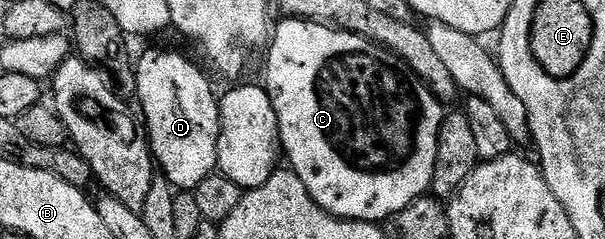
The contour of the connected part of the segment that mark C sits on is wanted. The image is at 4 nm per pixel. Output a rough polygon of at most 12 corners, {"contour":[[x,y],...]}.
{"contour":[[282,20],[263,88],[332,217],[433,188],[446,106],[387,49]]}

